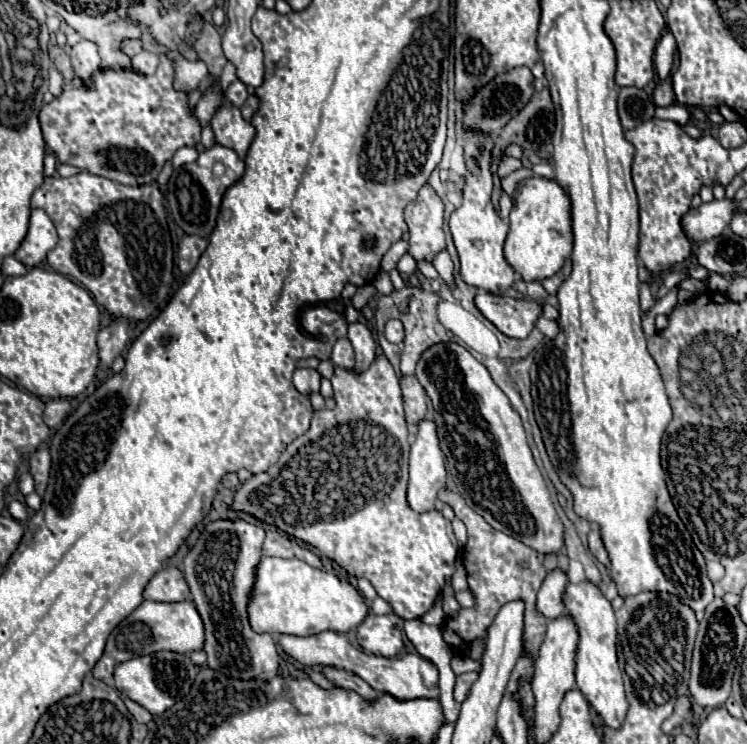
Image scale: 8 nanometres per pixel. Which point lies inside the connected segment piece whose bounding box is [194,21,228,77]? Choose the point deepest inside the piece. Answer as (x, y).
(208, 47)

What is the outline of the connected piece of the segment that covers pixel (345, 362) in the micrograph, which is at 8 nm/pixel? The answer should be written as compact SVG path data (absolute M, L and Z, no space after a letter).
M338 339L334 349L332 349L332 363L336 367L342 367L342 369L354 369L354 351L352 351L352 345L348 339Z

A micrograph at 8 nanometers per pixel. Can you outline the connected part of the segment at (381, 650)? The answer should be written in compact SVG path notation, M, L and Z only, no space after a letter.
M368 615L356 631L358 645L372 655L394 657L402 649L402 619L390 615Z

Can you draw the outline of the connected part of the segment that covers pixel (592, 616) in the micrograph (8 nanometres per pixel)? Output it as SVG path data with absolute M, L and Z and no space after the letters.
M590 581L568 583L564 591L566 615L578 629L578 651L576 651L576 687L584 693L592 709L602 717L608 727L620 727L628 701L622 687L622 673L616 659L616 617L610 601L602 595L600 587Z

